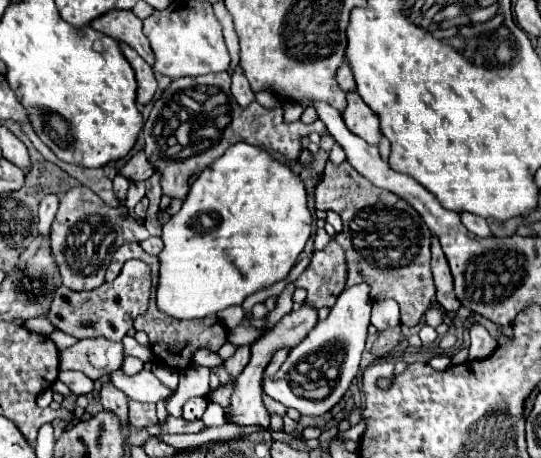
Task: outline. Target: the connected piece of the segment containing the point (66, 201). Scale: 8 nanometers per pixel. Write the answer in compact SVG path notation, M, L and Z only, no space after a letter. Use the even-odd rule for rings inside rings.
M72 187L60 199L60 207L50 233L52 255L60 269L62 285L72 291L96 289L104 283L104 273L108 261L112 261L112 253L124 243L138 243L148 237L148 229L128 213L128 207L108 207L88 187Z

